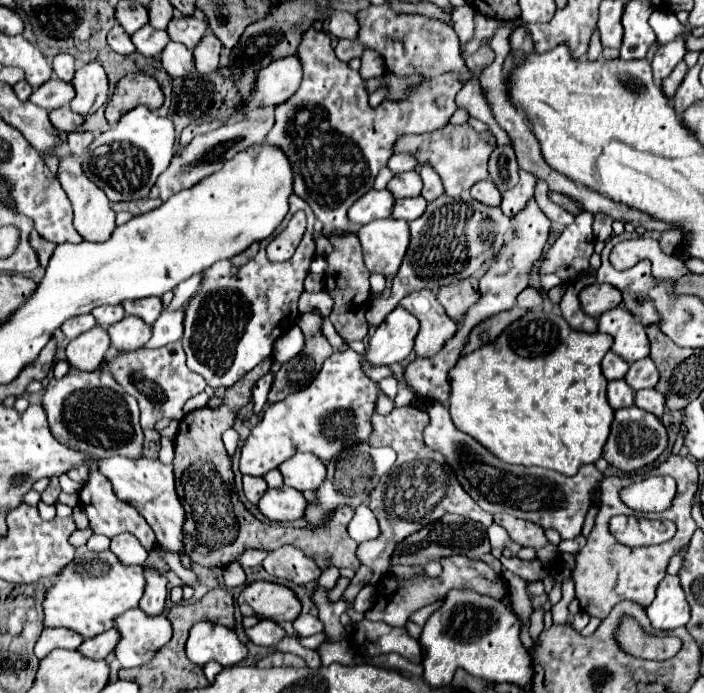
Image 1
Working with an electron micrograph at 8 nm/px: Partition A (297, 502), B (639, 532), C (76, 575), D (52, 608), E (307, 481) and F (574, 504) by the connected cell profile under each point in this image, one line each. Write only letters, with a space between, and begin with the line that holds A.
A
B
C D
E
F

